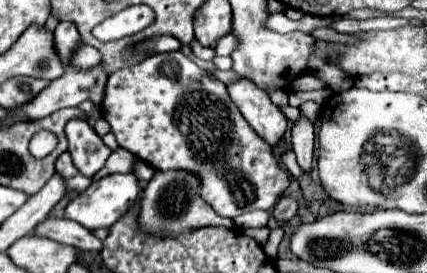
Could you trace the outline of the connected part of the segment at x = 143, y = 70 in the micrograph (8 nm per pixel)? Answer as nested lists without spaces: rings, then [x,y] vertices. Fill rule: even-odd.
[[[180,50],[148,56],[134,66],[120,68],[110,74],[100,108],[104,120],[112,126],[112,134],[116,136],[120,148],[126,148],[154,170],[194,172],[200,180],[200,196],[220,216],[236,218],[238,214],[250,210],[272,210],[276,200],[290,186],[286,168],[276,160],[270,146],[266,146],[266,142],[244,120],[244,116],[228,96],[226,86],[214,76],[200,70]]]

